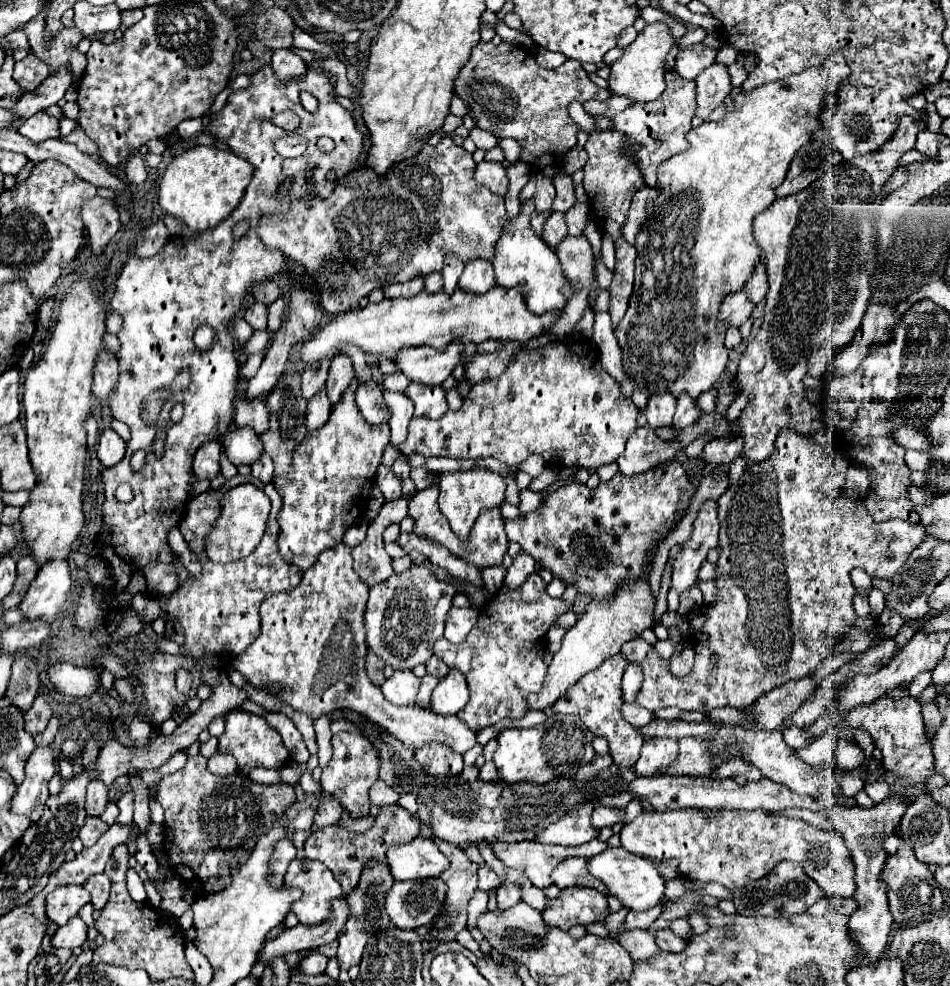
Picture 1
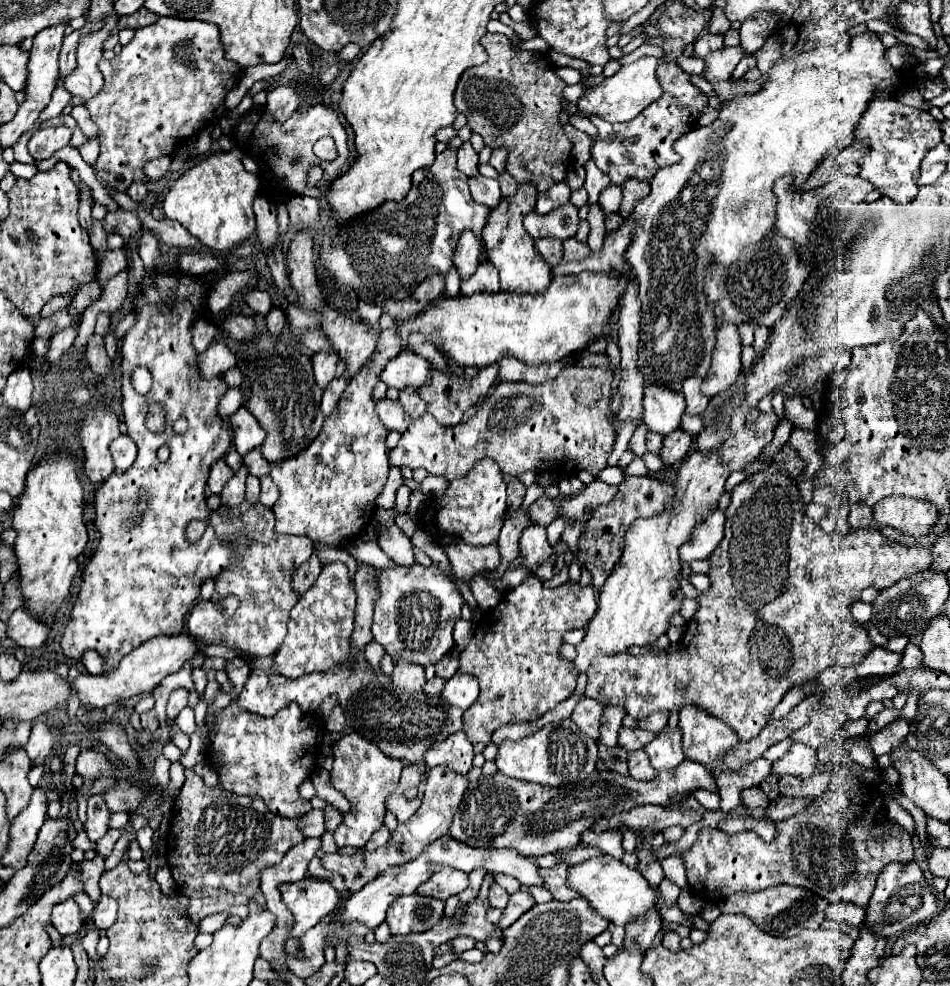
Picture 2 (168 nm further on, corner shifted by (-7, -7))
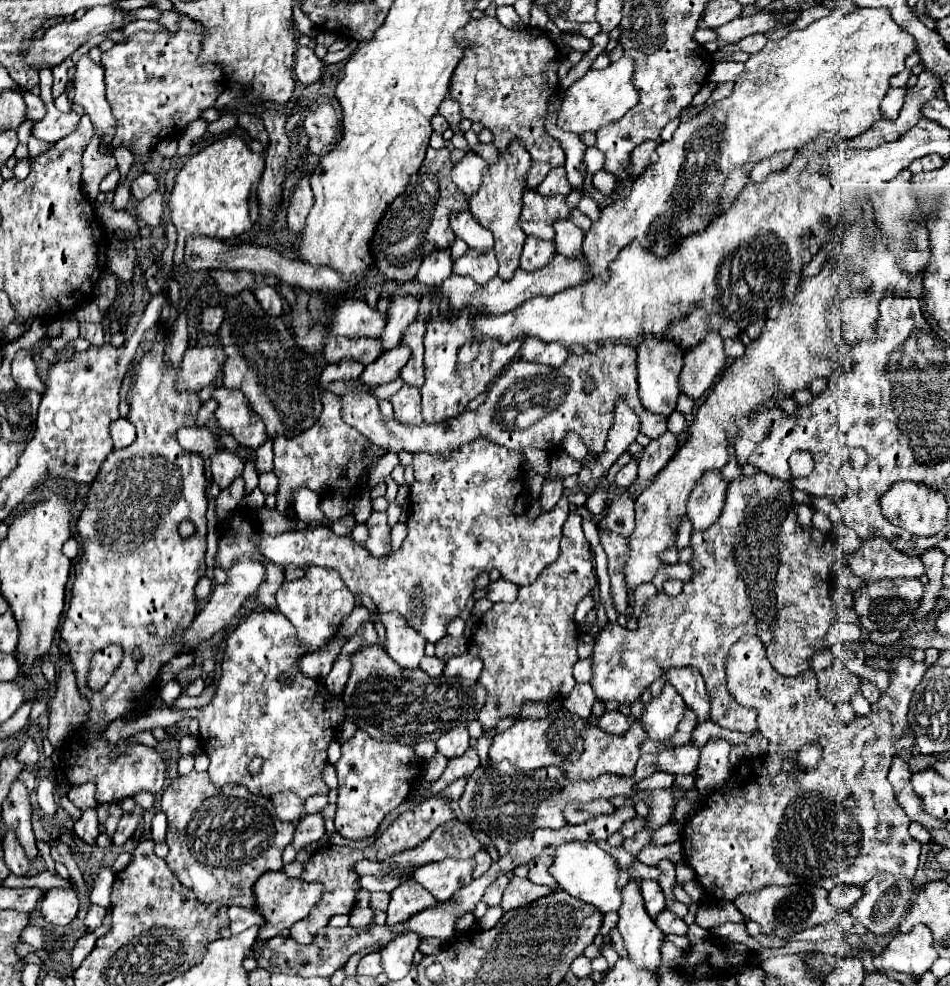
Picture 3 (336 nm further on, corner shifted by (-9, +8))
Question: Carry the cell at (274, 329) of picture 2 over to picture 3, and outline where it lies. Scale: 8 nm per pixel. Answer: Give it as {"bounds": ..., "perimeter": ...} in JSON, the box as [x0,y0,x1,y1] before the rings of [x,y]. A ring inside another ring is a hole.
{"bounds":[253,285,283,317],"perimeter":[[[259,285],[259,287],[255,287],[253,293],[255,293],[259,305],[261,305],[269,315],[279,317],[279,315],[283,313],[283,299],[279,297],[279,293],[277,293],[273,287],[269,287],[269,285]]]}

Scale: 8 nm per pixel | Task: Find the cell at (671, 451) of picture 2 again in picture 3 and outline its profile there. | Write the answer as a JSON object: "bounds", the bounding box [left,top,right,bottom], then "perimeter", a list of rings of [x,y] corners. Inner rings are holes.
{"bounds":[639,431,677,479],"perimeter":[[[665,431],[659,439],[651,441],[645,449],[643,449],[643,457],[639,459],[639,477],[641,479],[653,479],[667,463],[669,459],[675,455],[677,451],[677,435]]]}

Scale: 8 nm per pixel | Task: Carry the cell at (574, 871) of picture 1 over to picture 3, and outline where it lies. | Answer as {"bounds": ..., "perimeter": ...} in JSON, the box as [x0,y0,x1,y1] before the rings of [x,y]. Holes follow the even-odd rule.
{"bounds":[529,857,557,889],"perimeter":[[[535,857],[529,861],[529,881],[537,883],[537,885],[547,885],[547,887],[553,887],[557,889],[557,881],[549,875],[549,867],[553,863],[553,857]]]}

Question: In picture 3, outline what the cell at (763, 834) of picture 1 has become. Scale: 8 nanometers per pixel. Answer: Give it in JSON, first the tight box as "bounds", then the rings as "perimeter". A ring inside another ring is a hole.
{"bounds":[681,635,927,901],"perimeter":[[[745,635],[729,649],[725,671],[731,697],[739,705],[757,711],[759,733],[769,739],[769,749],[761,757],[737,765],[737,771],[733,771],[727,783],[739,783],[739,787],[731,787],[717,795],[711,793],[683,827],[681,845],[685,861],[693,867],[703,889],[715,899],[733,901],[741,893],[755,893],[765,885],[815,885],[831,891],[839,883],[863,887],[875,873],[893,873],[913,879],[921,845],[907,831],[911,821],[891,793],[887,771],[891,759],[899,751],[911,751],[915,747],[907,711],[913,689],[927,671],[927,665],[915,663],[907,655],[895,657],[889,671],[889,689],[871,705],[871,713],[867,717],[855,717],[847,725],[839,723],[833,715],[829,719],[829,729],[827,723],[811,725],[811,703],[827,703],[823,697],[813,697],[817,695],[815,671],[807,669],[797,677],[779,675],[767,661],[765,647],[757,637]],[[805,743],[817,743],[823,751],[821,761],[813,769],[803,770],[797,763],[797,753]]]}

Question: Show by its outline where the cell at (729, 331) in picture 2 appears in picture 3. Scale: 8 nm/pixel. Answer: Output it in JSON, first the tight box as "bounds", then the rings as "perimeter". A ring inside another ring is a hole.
{"bounds":[681,333,727,399],"perimeter":[[[709,333],[695,349],[685,353],[685,367],[681,371],[681,393],[699,399],[727,367],[723,351],[723,339],[717,333]]]}

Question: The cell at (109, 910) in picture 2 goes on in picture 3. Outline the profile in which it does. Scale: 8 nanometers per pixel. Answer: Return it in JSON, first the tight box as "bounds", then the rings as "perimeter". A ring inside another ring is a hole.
{"bounds":[85,905,107,929],"perimeter":[[[93,905],[93,907],[89,909],[87,917],[85,917],[85,927],[87,927],[87,929],[97,929],[97,927],[101,927],[105,915],[107,915],[107,909],[105,909],[105,907],[95,907],[95,905]]]}

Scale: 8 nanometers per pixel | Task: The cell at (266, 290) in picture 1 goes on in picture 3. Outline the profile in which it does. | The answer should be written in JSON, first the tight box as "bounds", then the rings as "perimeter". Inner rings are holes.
{"bounds":[209,271,253,295],"perimeter":[[[209,271],[209,279],[227,295],[235,295],[253,287],[251,271]]]}

